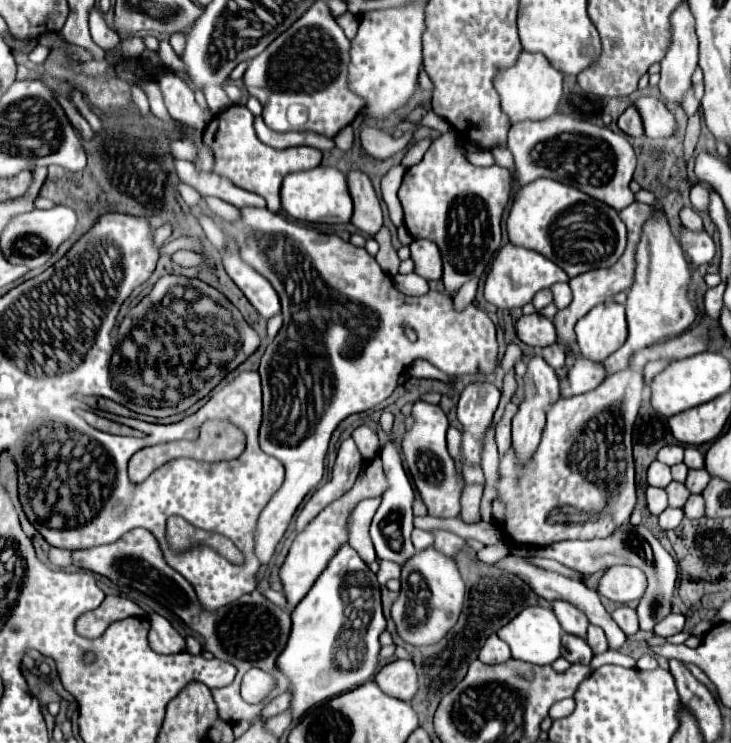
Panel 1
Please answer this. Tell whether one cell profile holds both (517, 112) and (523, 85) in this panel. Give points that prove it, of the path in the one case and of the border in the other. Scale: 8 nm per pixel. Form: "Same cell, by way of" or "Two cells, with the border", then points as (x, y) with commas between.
Same cell, by way of (522, 99)

